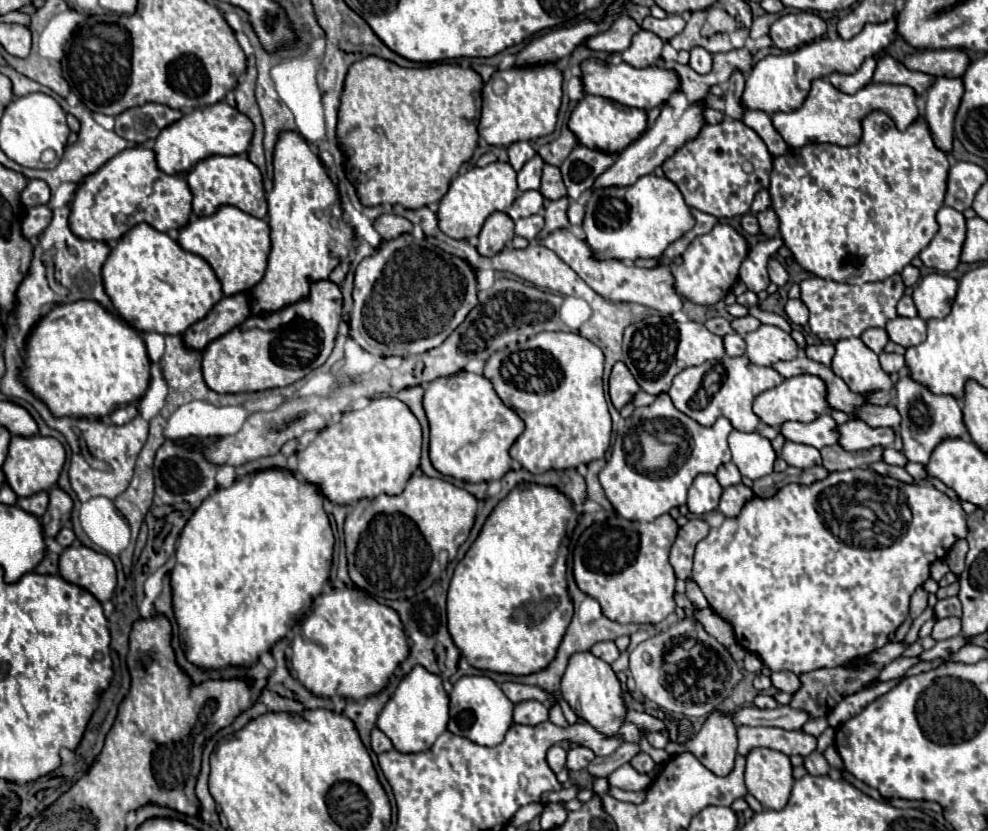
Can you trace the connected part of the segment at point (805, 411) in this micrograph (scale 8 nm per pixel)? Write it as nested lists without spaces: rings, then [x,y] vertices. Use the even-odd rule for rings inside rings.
[[[801,374],[783,380],[779,386],[761,392],[755,402],[753,402],[753,412],[759,416],[761,422],[773,428],[781,428],[789,420],[799,420],[799,422],[813,422],[817,416],[821,416],[827,410],[825,402],[825,384],[821,378],[813,374]]]

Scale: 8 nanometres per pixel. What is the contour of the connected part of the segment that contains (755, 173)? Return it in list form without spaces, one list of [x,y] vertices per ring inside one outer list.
[[[725,120],[715,126],[707,124],[695,140],[663,162],[663,172],[677,184],[687,206],[717,218],[733,218],[749,212],[753,196],[769,188],[771,164],[773,156],[751,128],[741,120]]]

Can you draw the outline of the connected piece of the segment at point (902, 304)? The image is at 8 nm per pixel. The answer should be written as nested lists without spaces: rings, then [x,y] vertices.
[[[905,294],[905,296],[899,300],[899,304],[897,304],[897,312],[899,312],[899,316],[907,316],[907,318],[917,316],[917,308],[915,308],[913,298],[911,298],[909,294]]]

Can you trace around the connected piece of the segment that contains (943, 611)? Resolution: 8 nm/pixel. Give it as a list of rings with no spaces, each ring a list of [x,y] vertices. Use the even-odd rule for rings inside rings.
[[[945,598],[945,600],[939,600],[937,606],[935,606],[935,616],[937,616],[937,618],[961,616],[961,602],[959,602],[959,598]]]

